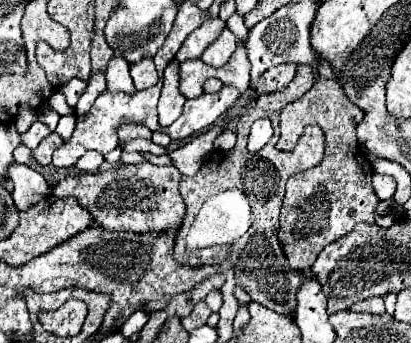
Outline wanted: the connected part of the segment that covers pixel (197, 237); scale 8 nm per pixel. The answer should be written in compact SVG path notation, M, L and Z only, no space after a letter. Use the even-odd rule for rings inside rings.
M280 64L266 70L260 76L256 88L250 92L252 98L258 98L260 94L264 96L246 108L236 124L236 146L232 150L212 152L194 176L182 176L180 180L180 194L188 212L176 234L174 260L182 266L232 262L236 284L246 290L254 302L264 304L266 308L272 308L280 314L294 312L296 292L302 284L302 272L294 272L288 266L288 260L278 242L278 214L286 192L286 180L290 174L316 166L324 152L324 134L320 128L310 128L302 136L302 142L296 144L294 152L280 152L276 148L280 137L280 112L286 104L302 98L312 88L312 84L314 76L306 66L298 66L296 70L296 64ZM258 118L272 120L274 136L262 150L252 154L246 150L246 142L250 126Z

